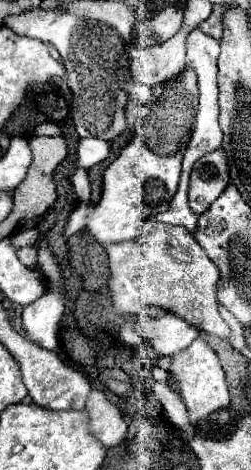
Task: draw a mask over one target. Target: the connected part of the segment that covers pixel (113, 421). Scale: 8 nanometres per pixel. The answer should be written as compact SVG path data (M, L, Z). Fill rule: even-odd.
M93 391L87 399L85 411L91 417L91 433L105 445L117 447L127 433L127 423L121 411L107 401L107 397L99 391Z

